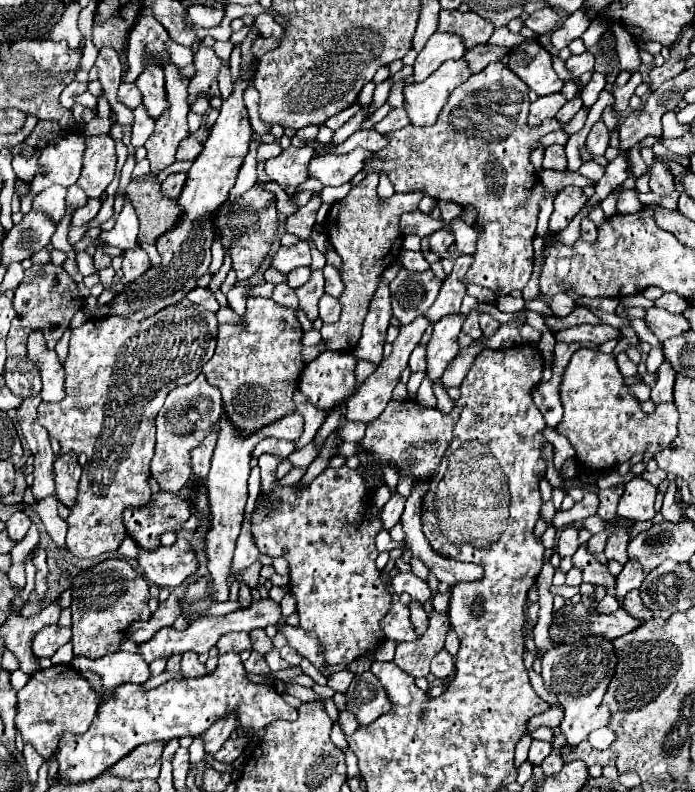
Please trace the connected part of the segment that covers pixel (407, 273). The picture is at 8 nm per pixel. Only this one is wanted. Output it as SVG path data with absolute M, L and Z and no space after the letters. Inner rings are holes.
M400 267L398 275L390 281L392 309L400 325L408 325L418 315L424 315L432 307L440 285L442 281L430 269L418 273Z

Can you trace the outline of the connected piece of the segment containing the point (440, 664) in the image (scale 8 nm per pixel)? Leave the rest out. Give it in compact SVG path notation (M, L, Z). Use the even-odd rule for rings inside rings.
M442 649L440 653L434 655L434 659L432 659L432 663L430 663L430 673L432 673L434 677L438 677L438 679L444 679L444 677L448 677L452 671L454 671L454 657L452 657L446 649Z

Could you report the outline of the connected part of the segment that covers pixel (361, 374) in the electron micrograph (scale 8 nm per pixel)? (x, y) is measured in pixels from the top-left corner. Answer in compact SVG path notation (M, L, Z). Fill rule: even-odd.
M360 360L355 369L358 386L360 386L367 379L367 377L369 377L376 370L376 368L377 366L375 364L367 362L365 360ZM361 363L365 364L366 367L364 367L364 369L362 368Z

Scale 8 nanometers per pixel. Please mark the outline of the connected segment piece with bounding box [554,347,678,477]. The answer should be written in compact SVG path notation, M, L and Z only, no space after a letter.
M586 347L578 349L564 369L560 399L564 405L564 417L554 429L574 447L580 469L596 477L626 463L634 453L648 451L656 455L678 435L678 411L674 401L660 403L654 413L646 415L640 409L640 401L632 396L630 387L624 383L624 375L616 365L614 355Z

